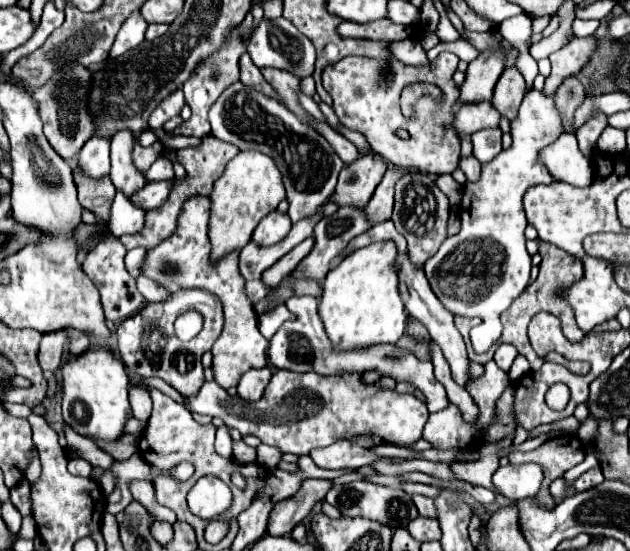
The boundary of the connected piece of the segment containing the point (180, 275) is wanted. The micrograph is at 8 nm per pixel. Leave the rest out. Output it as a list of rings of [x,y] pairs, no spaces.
[[[194,195],[184,201],[182,211],[178,215],[176,231],[146,251],[144,263],[140,267],[140,275],[168,287],[168,291],[176,293],[180,289],[204,289],[214,293],[224,307],[224,329],[218,341],[212,347],[212,371],[214,381],[224,387],[236,387],[240,375],[252,367],[264,367],[268,341],[258,331],[258,315],[254,311],[252,301],[244,291],[244,277],[238,271],[238,253],[232,251],[222,259],[210,257],[210,239],[208,239],[208,219],[210,219],[210,199]]]

